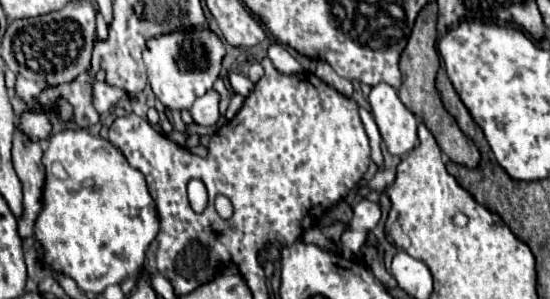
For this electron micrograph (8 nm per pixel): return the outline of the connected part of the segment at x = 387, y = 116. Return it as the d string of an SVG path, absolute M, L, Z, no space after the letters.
M375 85L369 95L369 105L379 133L391 155L403 157L419 145L417 119L401 103L397 91L391 85Z

